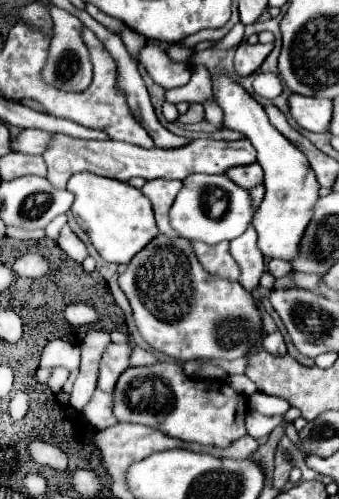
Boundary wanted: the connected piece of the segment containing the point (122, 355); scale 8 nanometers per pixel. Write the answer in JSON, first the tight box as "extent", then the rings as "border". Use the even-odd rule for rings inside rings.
{"extent":[97,343,129,393],"border":[[[109,343],[105,347],[105,353],[99,361],[97,389],[111,393],[111,389],[115,387],[115,377],[119,377],[119,373],[129,367],[129,351],[129,343]]]}

